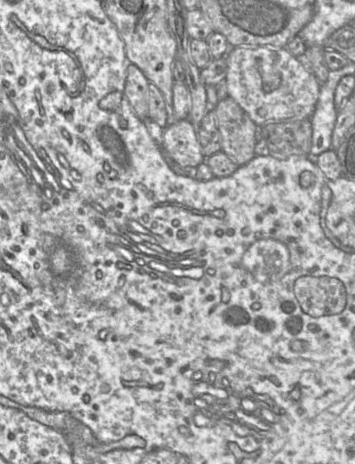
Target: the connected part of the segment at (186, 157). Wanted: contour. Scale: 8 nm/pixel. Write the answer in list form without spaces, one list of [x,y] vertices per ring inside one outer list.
[[[189,119],[171,120],[163,130],[162,151],[167,158],[185,169],[196,169],[204,163],[197,127]]]

